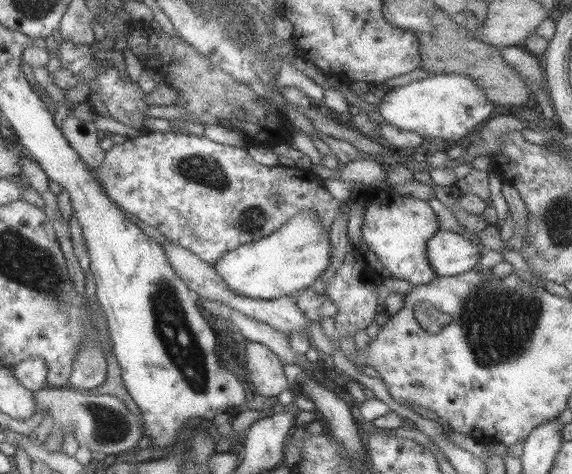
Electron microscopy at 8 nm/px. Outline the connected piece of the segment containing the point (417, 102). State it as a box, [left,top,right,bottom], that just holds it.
[376,73,496,144]

